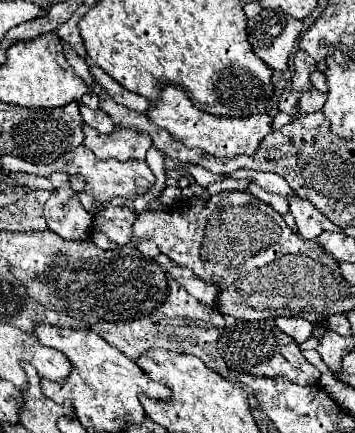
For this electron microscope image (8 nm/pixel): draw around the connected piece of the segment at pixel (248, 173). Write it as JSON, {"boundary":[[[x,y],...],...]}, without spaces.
{"boundary":[[[237,170],[231,174],[231,178],[237,178],[237,180],[249,180],[249,182],[255,182],[257,186],[261,186],[265,192],[269,194],[279,194],[283,198],[291,198],[295,196],[293,190],[289,188],[289,184],[277,176],[277,174],[271,174],[271,172],[253,172],[253,170]]]}

